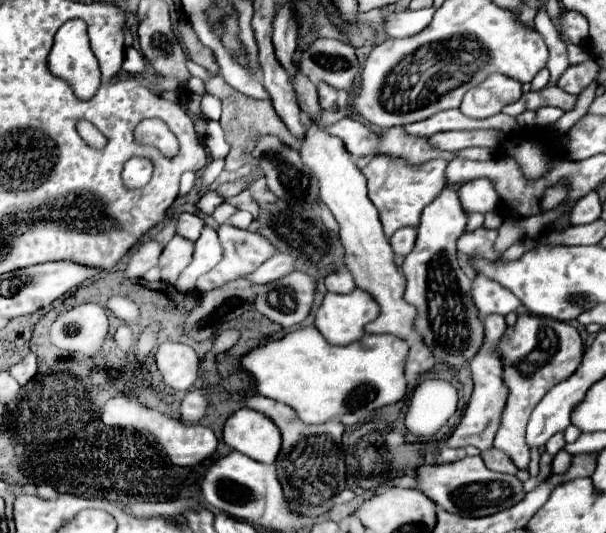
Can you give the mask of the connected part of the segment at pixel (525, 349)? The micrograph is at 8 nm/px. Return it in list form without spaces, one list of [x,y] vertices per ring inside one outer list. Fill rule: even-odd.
[[[522,313],[518,315],[516,325],[504,331],[496,349],[504,365],[502,377],[508,387],[508,399],[500,419],[500,429],[494,439],[494,447],[504,451],[518,469],[528,469],[530,449],[524,443],[524,435],[526,435],[530,413],[554,385],[568,379],[580,367],[582,355],[584,355],[582,339],[580,339],[580,333],[566,321]],[[530,353],[532,357],[526,357]]]

